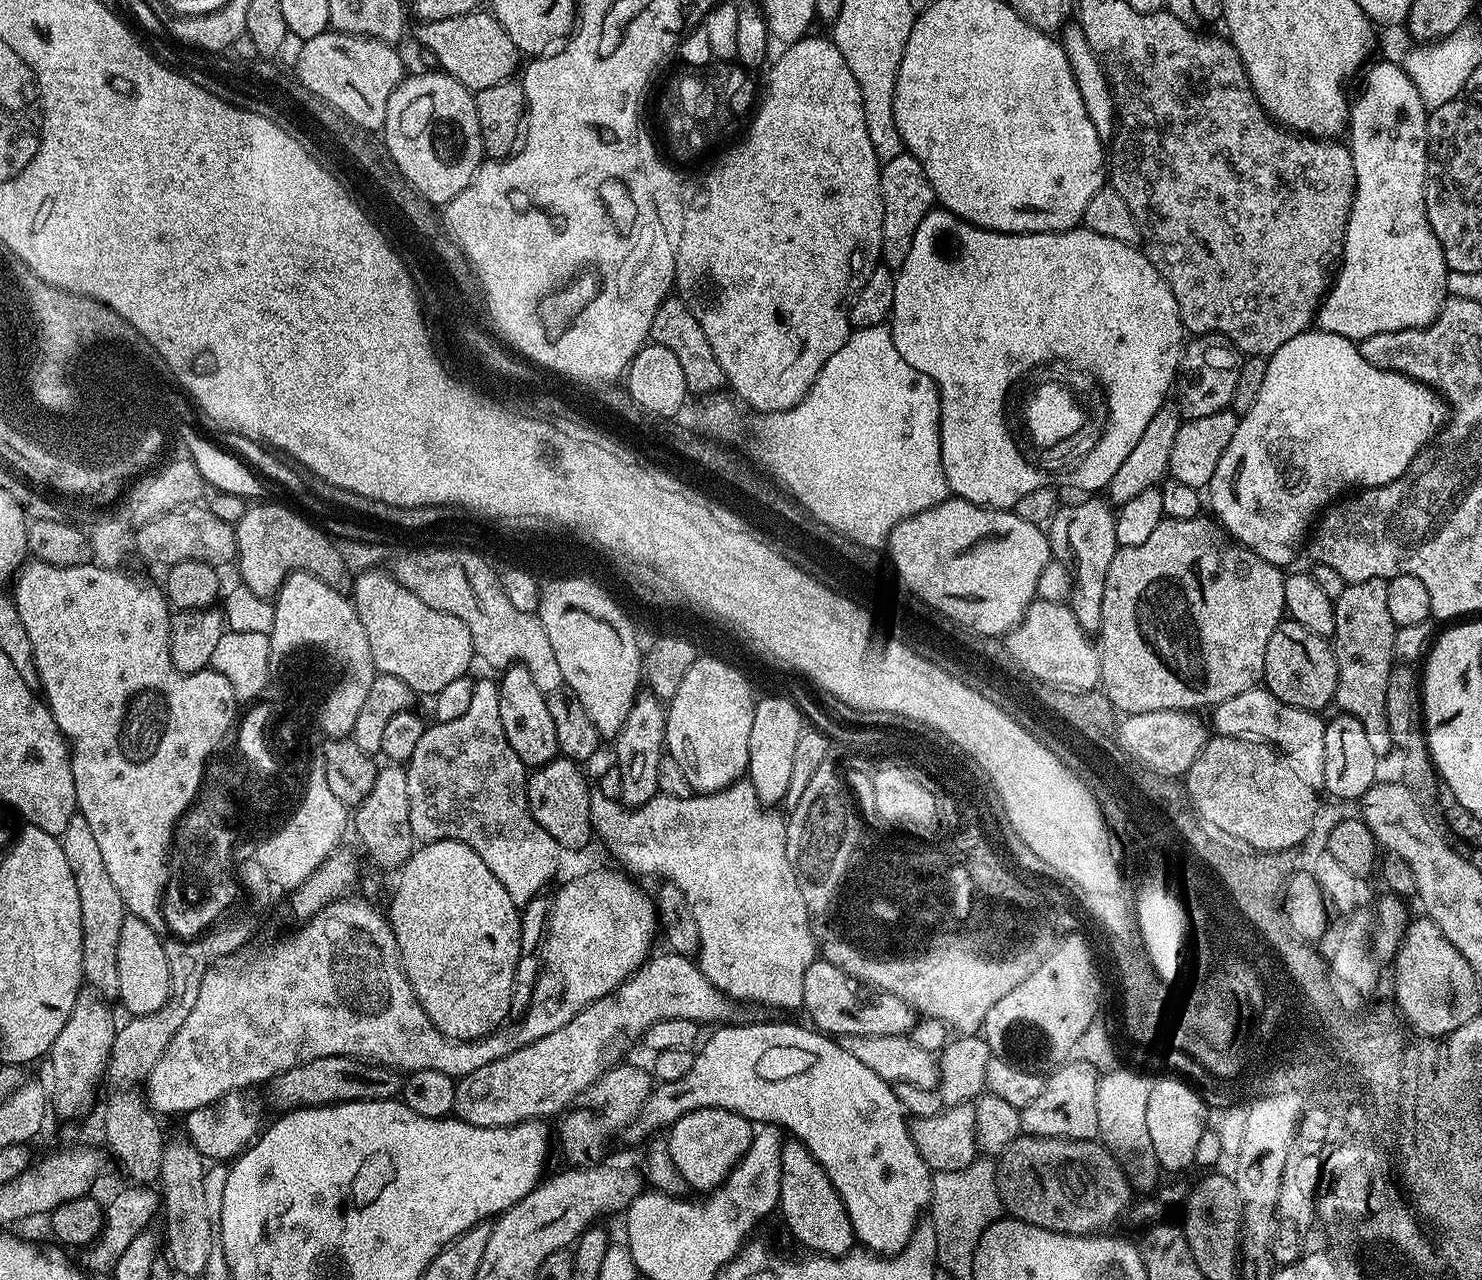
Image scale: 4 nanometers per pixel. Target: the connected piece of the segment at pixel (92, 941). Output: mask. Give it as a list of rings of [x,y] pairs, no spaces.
[[[79,814],[70,818],[70,826],[59,836],[66,862],[70,862],[70,874],[74,874],[74,886],[78,886],[78,902],[82,906],[82,970],[84,984],[112,1002],[119,997],[118,990],[118,934],[122,934],[122,922],[126,915],[122,894],[118,894],[110,873],[102,862],[102,853],[86,818]]]

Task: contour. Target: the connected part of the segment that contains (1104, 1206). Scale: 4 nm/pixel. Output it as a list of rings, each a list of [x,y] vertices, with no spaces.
[[[1021,1135],[999,1157],[998,1179],[1003,1207],[1015,1219],[1075,1236],[1107,1233],[1134,1200],[1124,1169],[1096,1140]]]

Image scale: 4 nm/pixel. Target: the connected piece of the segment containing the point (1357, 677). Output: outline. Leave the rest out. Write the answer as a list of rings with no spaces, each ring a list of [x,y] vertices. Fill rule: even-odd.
[[[1382,576],[1348,582],[1334,601],[1334,634],[1330,637],[1338,662],[1335,707],[1362,722],[1362,730],[1366,730],[1366,739],[1378,758],[1394,748],[1386,716],[1386,688],[1394,667],[1397,627],[1386,603],[1387,589],[1388,580]]]

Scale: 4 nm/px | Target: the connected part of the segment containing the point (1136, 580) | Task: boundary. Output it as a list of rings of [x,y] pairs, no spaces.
[[[1204,514],[1185,520],[1165,518],[1158,522],[1157,528],[1151,532],[1150,538],[1146,538],[1146,542],[1138,546],[1117,547],[1114,562],[1110,562],[1110,570],[1106,570],[1106,590],[1102,590],[1102,622],[1098,633],[1102,691],[1112,703],[1113,709],[1120,714],[1146,714],[1154,710],[1211,710],[1226,702],[1226,698],[1234,698],[1234,694],[1242,694],[1242,690],[1257,687],[1264,679],[1266,642],[1270,642],[1270,634],[1274,634],[1274,630],[1286,616],[1284,577],[1285,573],[1277,565],[1266,562],[1258,554],[1245,548],[1240,541],[1233,540],[1215,519]]]

